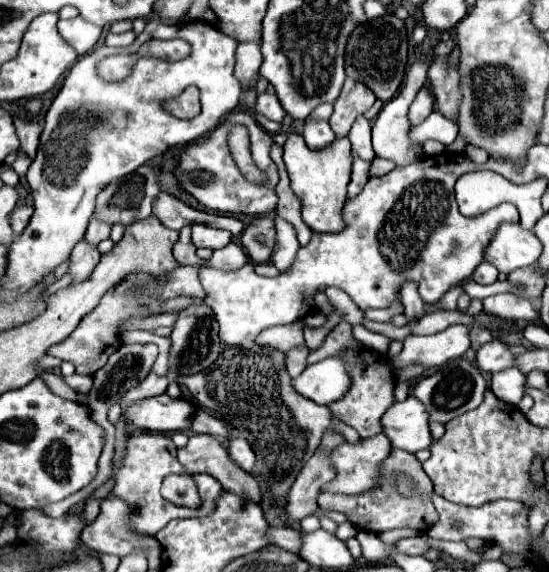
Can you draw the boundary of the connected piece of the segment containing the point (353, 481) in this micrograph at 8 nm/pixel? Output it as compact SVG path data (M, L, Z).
M384 434L360 440L360 444L344 442L332 450L332 464L336 468L336 478L328 482L322 490L360 494L376 484L380 462L390 454L390 444Z

